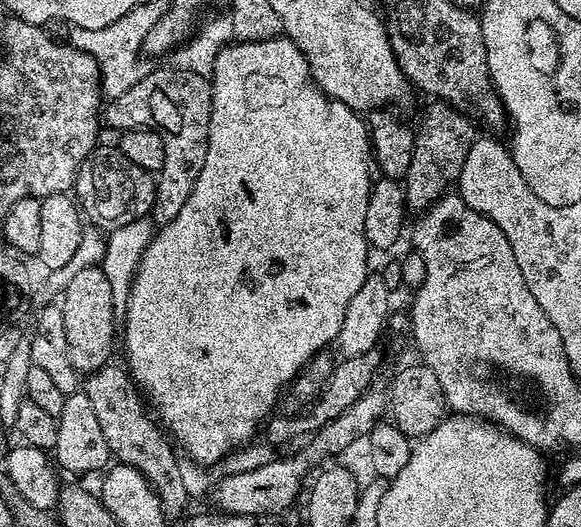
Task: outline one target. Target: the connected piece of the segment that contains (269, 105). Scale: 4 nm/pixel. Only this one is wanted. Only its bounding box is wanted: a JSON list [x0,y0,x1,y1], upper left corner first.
[120,36,372,468]

